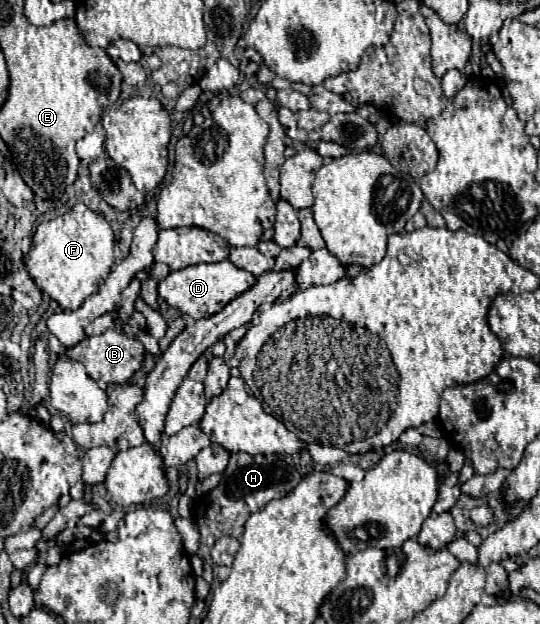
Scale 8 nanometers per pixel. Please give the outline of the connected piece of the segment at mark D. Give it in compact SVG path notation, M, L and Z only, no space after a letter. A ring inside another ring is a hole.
M225 259L219 263L197 263L181 271L171 271L165 279L159 281L157 293L169 307L193 319L201 319L219 313L231 299L235 299L237 295L241 295L253 285L255 285L255 277L251 273L237 269L229 259Z

